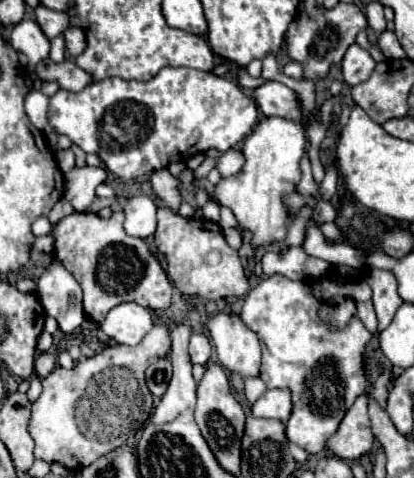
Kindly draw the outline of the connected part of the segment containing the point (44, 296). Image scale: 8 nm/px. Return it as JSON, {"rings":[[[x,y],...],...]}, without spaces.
{"rings":[[[52,259],[50,267],[40,275],[38,299],[64,333],[72,333],[84,321],[82,289],[58,259]]]}

